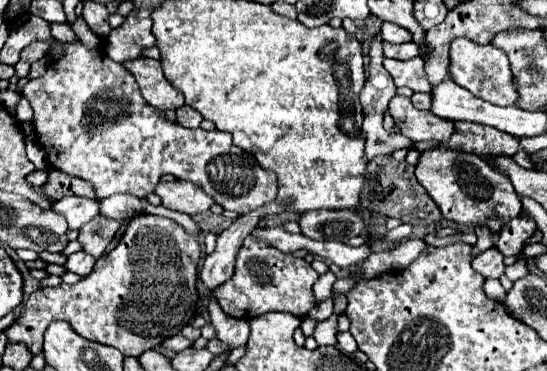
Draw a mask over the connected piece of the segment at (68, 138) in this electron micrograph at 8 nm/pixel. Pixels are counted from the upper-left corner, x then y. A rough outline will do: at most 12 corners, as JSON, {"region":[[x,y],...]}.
{"region":[[103,51],[23,87],[53,167],[97,197],[167,173],[227,211],[277,197],[223,131],[153,109]]}

